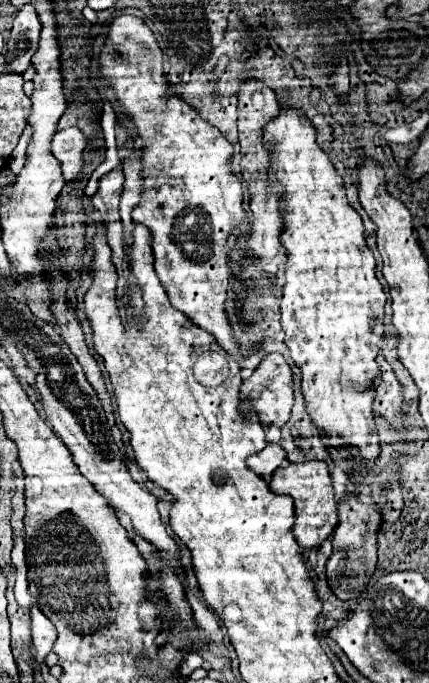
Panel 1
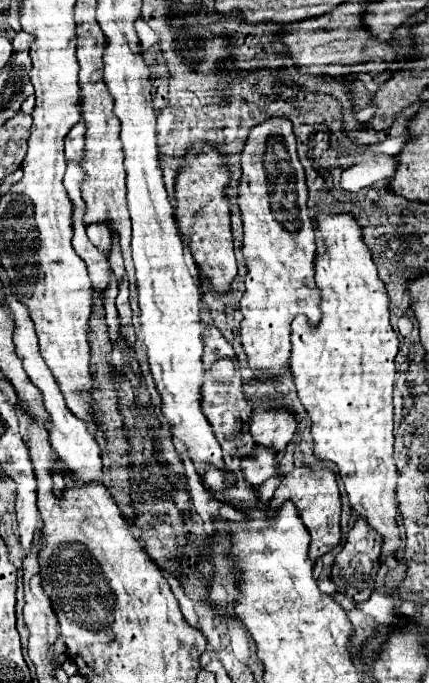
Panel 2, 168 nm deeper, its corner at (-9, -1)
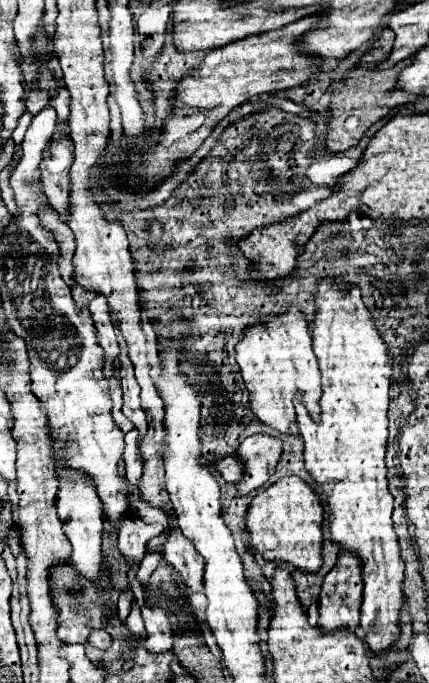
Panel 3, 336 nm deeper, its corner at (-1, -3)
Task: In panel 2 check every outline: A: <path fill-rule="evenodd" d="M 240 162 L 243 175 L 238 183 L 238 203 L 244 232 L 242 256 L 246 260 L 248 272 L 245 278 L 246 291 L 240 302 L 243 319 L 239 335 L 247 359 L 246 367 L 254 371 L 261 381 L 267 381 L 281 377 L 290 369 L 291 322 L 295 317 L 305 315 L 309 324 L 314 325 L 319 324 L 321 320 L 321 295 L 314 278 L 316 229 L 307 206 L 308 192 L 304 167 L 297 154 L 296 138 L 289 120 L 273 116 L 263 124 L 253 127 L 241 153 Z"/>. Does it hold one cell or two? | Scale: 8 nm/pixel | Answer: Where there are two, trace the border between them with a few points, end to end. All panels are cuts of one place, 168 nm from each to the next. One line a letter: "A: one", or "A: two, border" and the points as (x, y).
A: one

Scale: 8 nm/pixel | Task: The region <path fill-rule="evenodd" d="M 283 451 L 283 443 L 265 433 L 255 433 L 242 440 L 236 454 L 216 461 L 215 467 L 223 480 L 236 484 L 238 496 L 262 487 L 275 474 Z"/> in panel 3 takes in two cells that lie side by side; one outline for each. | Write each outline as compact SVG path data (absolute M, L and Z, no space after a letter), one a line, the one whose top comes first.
M255 433L242 440L236 450L236 456L241 459L245 474L236 484L238 496L245 496L257 490L275 474L282 451L282 441L273 435Z
M236 454L216 461L215 467L223 480L229 483L237 484L243 478L243 474L245 474L244 465L242 465L241 459Z

